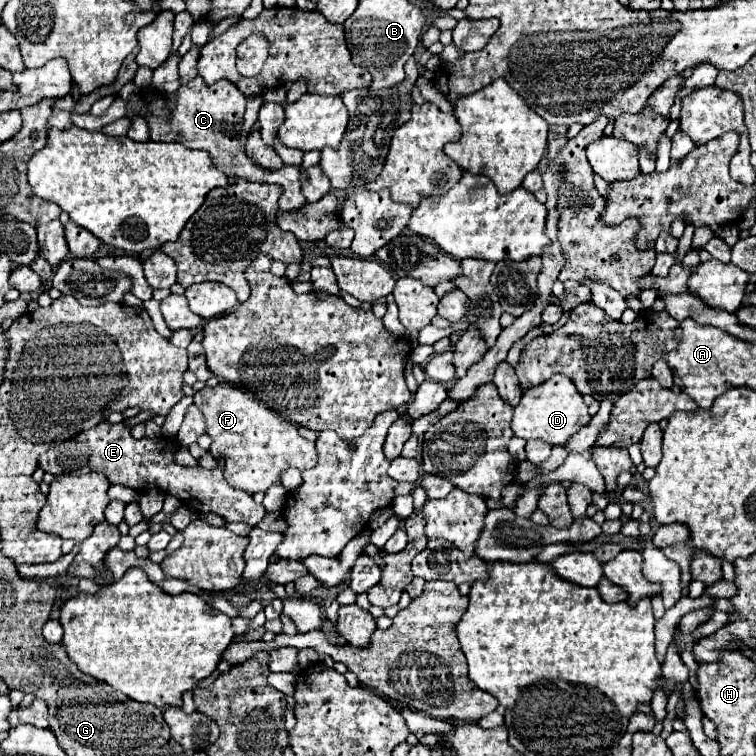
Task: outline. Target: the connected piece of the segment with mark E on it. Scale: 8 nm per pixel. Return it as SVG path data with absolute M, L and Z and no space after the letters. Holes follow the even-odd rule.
M107 421L81 431L77 437L67 439L65 443L57 445L55 449L45 451L39 457L39 467L47 473L63 475L65 473L75 473L83 475L89 471L101 471L107 475L107 479L115 485L121 483L125 487L131 487L135 491L149 491L149 489L159 489L165 495L173 495L181 501L191 501L191 499L201 499L207 501L207 511L219 513L227 521L243 521L249 527L257 527L259 521L267 515L265 507L253 499L251 493L233 489L225 477L223 477L223 457L215 457L217 467L215 469L205 469L205 467L183 467L173 461L173 453L177 451L177 443L163 437L159 441L151 441L147 437L135 441L131 437L131 431L123 425L111 425ZM65 461L65 469L63 469Z

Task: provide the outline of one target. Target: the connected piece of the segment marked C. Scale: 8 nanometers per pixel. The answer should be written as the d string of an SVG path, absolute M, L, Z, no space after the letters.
M201 77L191 79L187 85L181 85L177 89L175 109L171 111L171 99L153 89L153 87L141 87L139 89L139 103L145 107L143 119L149 125L149 135L153 141L181 141L191 149L203 149L211 155L213 165L231 177L241 177L247 181L263 181L263 183L277 183L283 187L283 203L279 203L279 209L283 211L297 211L305 205L301 185L299 185L299 167L295 165L283 165L277 171L267 171L253 163L253 159L247 155L243 147L243 113L245 113L245 101L247 97L229 81L213 83L211 87L201 81Z

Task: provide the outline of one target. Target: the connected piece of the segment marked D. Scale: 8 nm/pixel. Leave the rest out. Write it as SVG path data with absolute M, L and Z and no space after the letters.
M553 375L541 385L523 391L523 397L513 413L511 429L521 439L541 439L549 445L565 445L589 421L591 415L587 413L587 405L571 379L567 379L565 375Z

